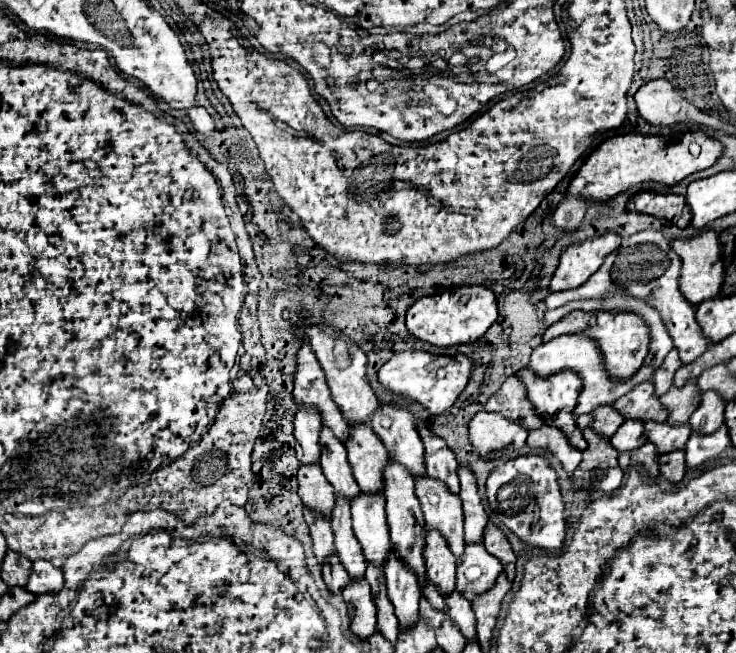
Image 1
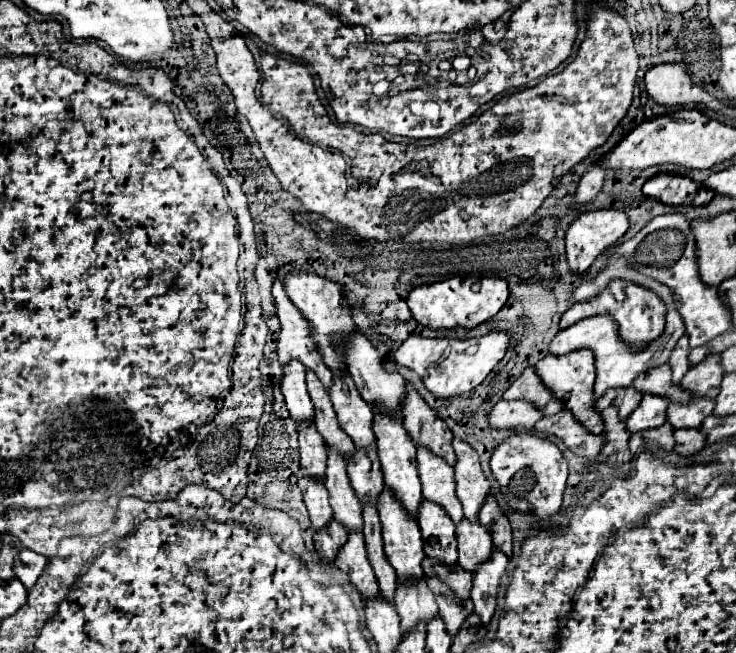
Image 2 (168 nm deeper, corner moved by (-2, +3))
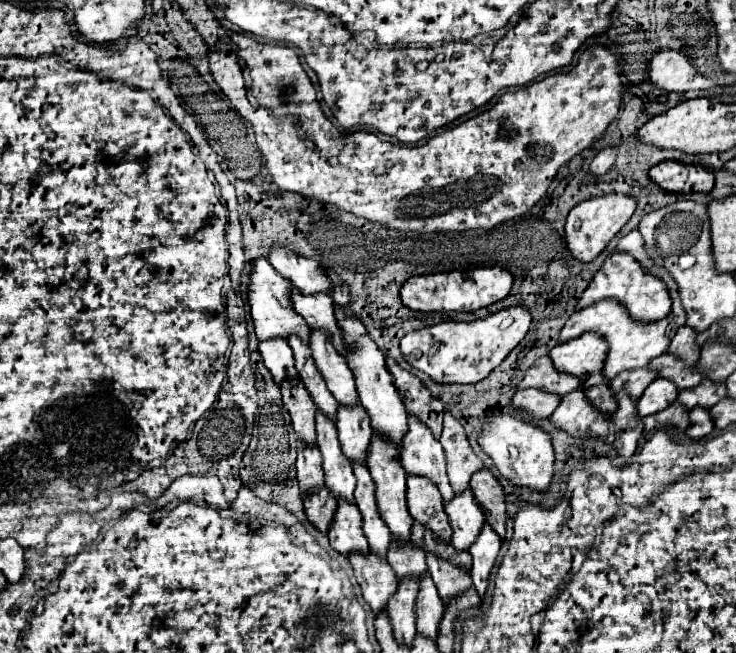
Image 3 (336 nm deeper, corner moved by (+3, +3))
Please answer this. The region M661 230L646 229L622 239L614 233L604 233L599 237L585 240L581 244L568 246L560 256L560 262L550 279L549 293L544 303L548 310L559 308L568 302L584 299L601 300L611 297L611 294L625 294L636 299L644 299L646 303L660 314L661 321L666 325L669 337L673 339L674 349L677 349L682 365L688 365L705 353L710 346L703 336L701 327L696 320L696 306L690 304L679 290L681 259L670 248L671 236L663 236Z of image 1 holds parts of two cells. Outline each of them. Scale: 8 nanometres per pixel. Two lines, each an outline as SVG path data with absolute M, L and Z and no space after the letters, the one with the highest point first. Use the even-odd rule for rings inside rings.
M646 229L622 239L622 244L617 247L611 254L608 254L600 268L594 272L585 284L574 288L574 290L564 290L563 292L553 292L548 294L544 303L548 310L559 308L568 302L584 299L601 300L605 297L611 297L611 294L625 294L625 296L633 296L636 299L644 299L646 303L660 314L661 321L666 325L669 337L673 339L674 349L677 349L678 356L681 359L682 365L688 365L699 356L705 353L705 350L710 346L708 340L703 336L701 327L696 320L696 306L690 304L679 290L679 277L681 271L681 259L676 252L670 248L671 236L668 238L663 236L665 232L661 230Z
M604 233L581 244L568 246L562 252L557 269L550 279L549 293L574 290L585 284L607 255L621 244L622 238L618 234Z

